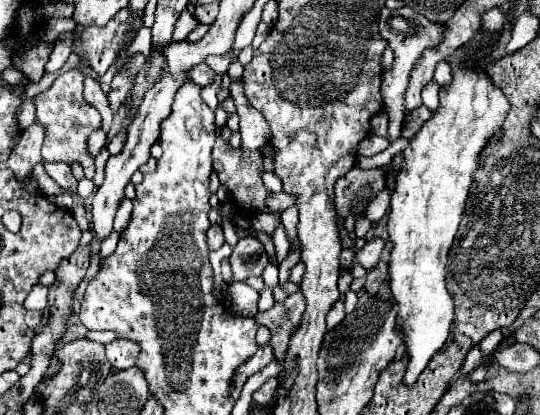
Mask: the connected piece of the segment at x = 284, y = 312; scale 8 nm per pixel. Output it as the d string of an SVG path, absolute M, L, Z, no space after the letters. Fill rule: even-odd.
M288 295L284 305L274 305L266 313L258 313L254 319L260 325L266 325L272 333L272 347L274 355L284 361L284 353L288 349L288 341L294 335L294 329L298 327L298 321L302 317L304 301L302 295Z

